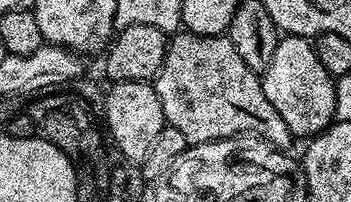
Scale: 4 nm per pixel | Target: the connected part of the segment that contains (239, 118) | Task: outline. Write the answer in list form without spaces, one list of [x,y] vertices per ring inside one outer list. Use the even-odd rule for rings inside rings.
[[[187,30],[174,34],[165,48],[165,60],[157,75],[155,86],[163,105],[165,122],[183,133],[186,144],[214,143],[217,139],[233,139],[237,135],[255,135],[279,151],[289,151],[295,137],[279,117],[275,105],[267,101],[258,72],[247,69],[235,45],[225,35],[196,35]]]

